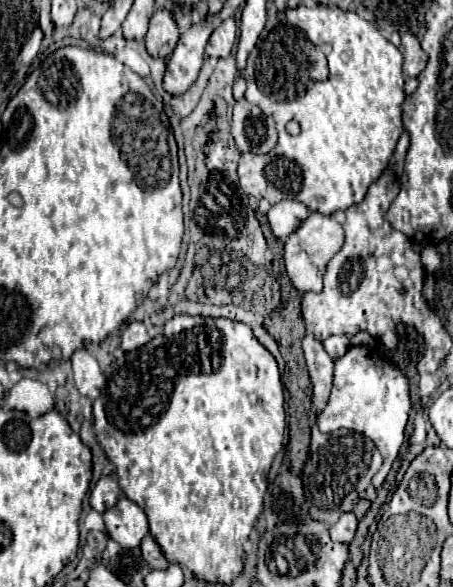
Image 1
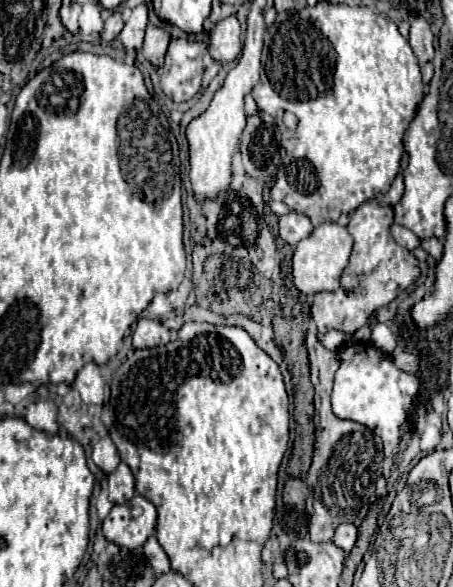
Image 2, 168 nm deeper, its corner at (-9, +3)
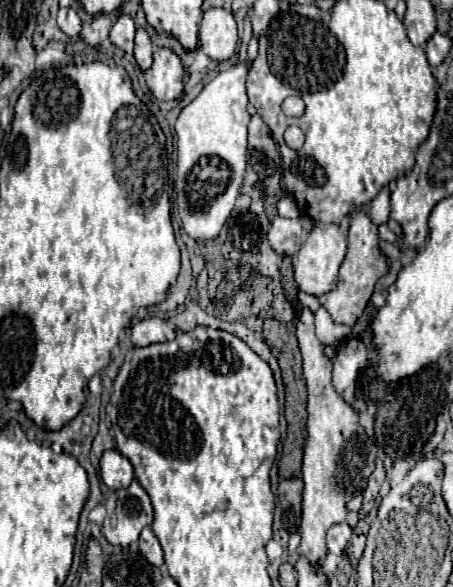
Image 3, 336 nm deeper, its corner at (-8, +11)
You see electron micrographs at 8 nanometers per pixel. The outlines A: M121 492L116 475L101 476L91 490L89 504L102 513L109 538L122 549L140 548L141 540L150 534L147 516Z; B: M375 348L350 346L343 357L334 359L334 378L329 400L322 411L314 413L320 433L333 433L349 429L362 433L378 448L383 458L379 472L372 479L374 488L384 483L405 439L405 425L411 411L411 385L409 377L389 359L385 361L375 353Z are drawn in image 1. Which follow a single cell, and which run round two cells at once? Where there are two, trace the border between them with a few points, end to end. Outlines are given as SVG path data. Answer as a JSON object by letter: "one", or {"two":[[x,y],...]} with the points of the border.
{"A":{"two":[[121,493],[112,507],[102,514]]},"B":"one"}

